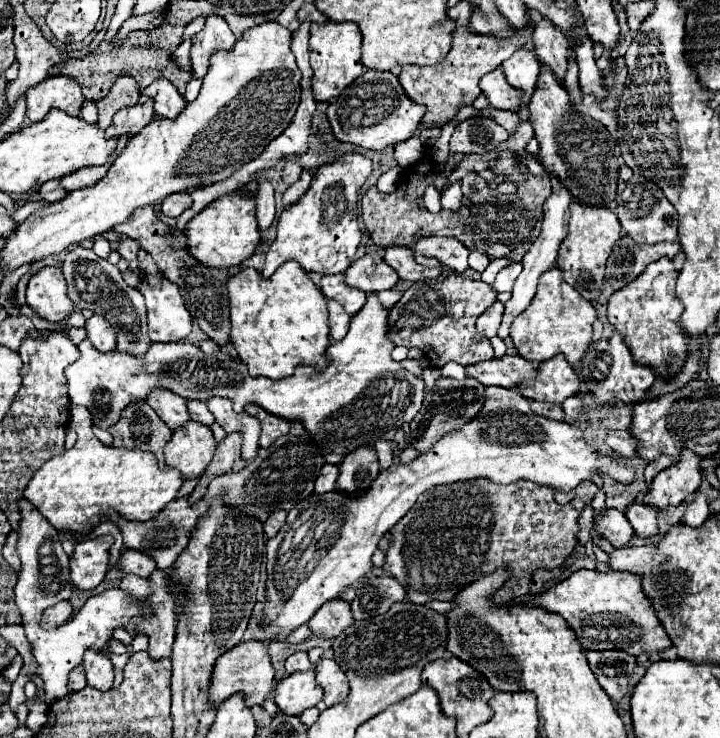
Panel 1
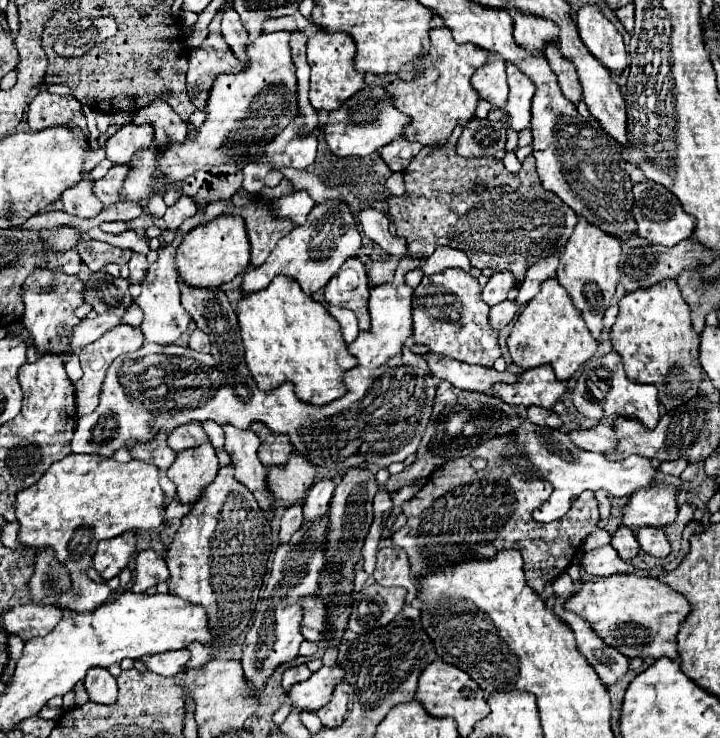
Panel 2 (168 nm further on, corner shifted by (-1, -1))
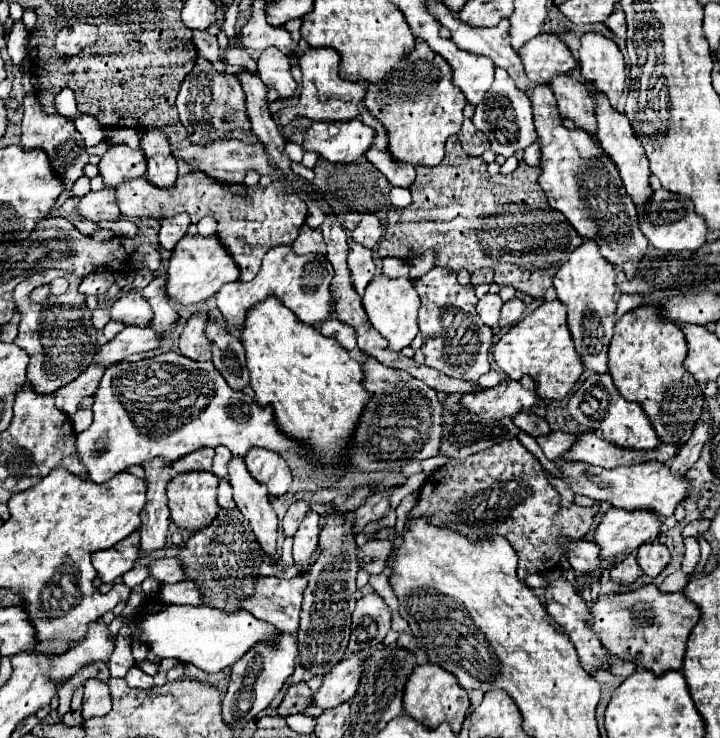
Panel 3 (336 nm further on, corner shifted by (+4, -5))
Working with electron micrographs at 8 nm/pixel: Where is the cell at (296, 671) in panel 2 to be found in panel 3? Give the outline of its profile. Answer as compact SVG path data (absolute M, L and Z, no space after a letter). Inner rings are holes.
M300 682L300 684L292 684L288 688L288 692L276 712L286 718L292 714L302 714L308 706L312 706L312 690L306 686L306 682Z

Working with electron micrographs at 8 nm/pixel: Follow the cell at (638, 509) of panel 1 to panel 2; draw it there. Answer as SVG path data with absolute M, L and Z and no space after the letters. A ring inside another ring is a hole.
M641 526L639 530L635 530L635 536L637 536L643 552L647 552L651 556L667 556L671 552L671 546L661 528Z

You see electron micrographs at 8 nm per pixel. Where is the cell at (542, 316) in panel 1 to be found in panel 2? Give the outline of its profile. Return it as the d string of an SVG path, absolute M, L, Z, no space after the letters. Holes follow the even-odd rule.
M547 278L541 284L539 294L525 306L507 338L509 354L513 364L527 368L537 368L551 364L559 380L569 380L583 362L587 362L597 352L597 340L591 336L583 314L575 308L571 296L557 278Z

